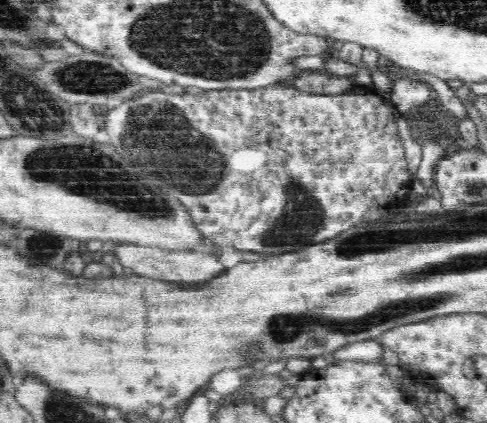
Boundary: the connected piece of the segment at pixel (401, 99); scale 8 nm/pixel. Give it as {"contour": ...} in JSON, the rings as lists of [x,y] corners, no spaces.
{"contour":[[[398,78],[392,82],[390,100],[405,115],[435,98],[435,90],[418,78]]]}

